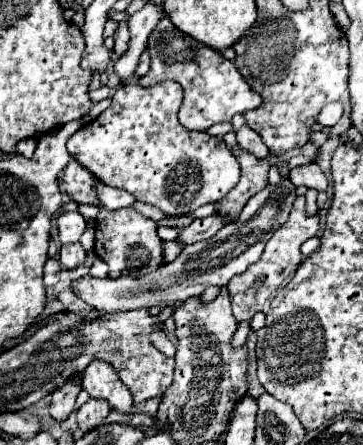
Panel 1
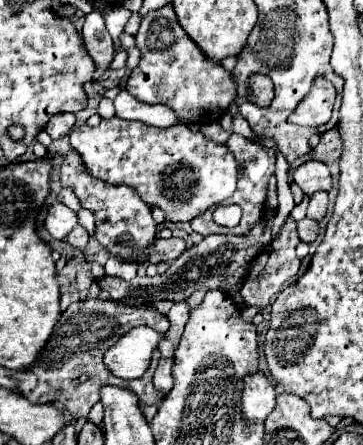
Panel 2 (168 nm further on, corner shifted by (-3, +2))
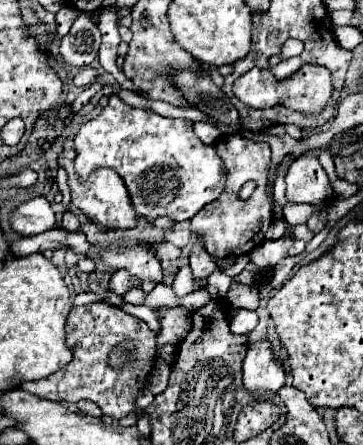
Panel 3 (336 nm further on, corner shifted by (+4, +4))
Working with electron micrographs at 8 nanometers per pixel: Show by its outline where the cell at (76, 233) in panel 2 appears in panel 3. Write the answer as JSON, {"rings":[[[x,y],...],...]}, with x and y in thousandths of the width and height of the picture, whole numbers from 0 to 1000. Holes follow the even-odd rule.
{"rings":[[[179,474],[179,479],[174,479],[168,510],[174,510],[179,519],[190,519],[190,524],[201,524],[201,519],[218,519],[218,510],[223,510],[223,492],[218,492],[212,483],[201,483],[196,474]]]}

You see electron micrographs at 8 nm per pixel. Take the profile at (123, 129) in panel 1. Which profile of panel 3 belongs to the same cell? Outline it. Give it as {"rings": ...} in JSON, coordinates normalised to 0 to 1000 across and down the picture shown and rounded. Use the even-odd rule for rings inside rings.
{"rings":[[[311,209],[300,213],[300,236],[267,263],[229,276],[218,285],[218,299],[201,308],[201,335],[212,339],[212,353],[201,362],[207,389],[223,407],[240,407],[245,393],[267,380],[300,375],[322,384],[344,407],[383,483],[405,488],[410,497],[427,488],[466,488],[482,501],[515,497],[543,483],[570,456],[592,452],[620,420],[620,375],[592,339],[592,326],[565,326],[554,312],[543,312],[526,281],[532,276],[515,267],[466,267],[421,249],[366,245]]]}

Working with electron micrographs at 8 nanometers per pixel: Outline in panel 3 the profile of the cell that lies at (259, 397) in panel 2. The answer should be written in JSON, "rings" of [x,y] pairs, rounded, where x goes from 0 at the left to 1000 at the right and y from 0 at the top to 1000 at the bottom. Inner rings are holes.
{"rings":[[[713,766],[686,780],[669,811],[669,865],[680,879],[769,879],[785,865],[785,834],[747,793],[741,766]]]}

